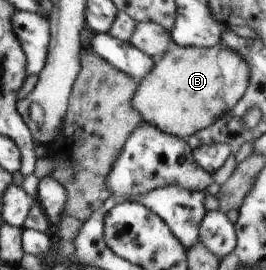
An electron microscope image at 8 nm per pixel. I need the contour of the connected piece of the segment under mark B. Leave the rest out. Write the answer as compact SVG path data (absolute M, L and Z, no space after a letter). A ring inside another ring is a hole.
M172 41L164 56L154 62L153 70L142 78L131 106L159 130L186 139L238 104L250 84L249 65L224 44L209 48L176 46Z

